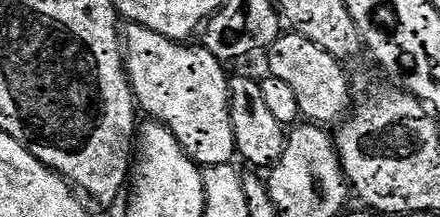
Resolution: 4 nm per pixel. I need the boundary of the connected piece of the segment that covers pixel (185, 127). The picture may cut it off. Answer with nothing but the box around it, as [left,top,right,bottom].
[124,24,235,167]

